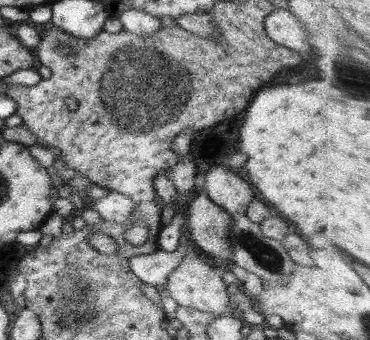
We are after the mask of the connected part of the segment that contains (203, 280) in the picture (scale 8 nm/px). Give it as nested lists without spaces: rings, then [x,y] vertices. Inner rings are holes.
[[[198,254],[184,256],[181,263],[169,274],[165,291],[178,305],[183,307],[198,309],[202,312],[209,312],[228,317],[230,310],[229,295],[227,294],[227,284],[222,280],[221,271],[207,264]]]

